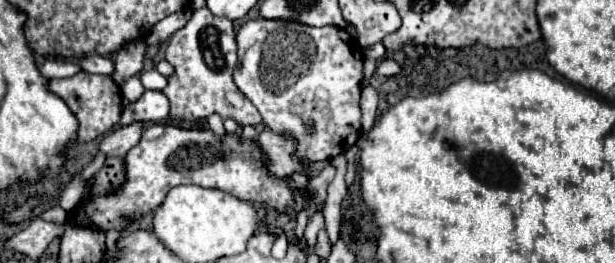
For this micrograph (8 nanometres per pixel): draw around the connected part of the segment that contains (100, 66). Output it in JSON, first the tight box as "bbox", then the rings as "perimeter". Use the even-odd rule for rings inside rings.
{"bbox":[77,55,115,75],"perimeter":[[[85,55],[77,61],[77,65],[87,71],[87,73],[99,73],[99,75],[113,75],[115,65],[109,57],[101,57],[101,55]]]}

